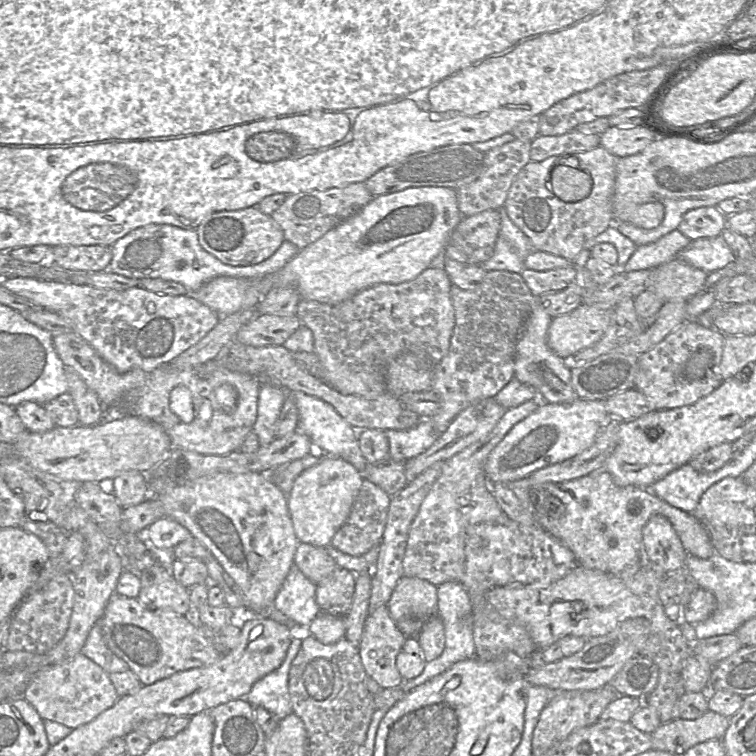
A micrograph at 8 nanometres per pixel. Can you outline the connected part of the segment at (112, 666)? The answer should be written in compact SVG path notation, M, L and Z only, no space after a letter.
M99 621L92 627L81 653L98 664L108 674L124 672L129 669L127 663L106 646Z

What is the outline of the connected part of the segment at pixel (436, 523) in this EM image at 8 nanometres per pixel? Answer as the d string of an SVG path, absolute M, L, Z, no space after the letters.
M537 398L508 409L494 429L480 441L468 446L461 452L444 461L442 471L437 481L423 500L408 533L407 544L402 561L403 576L417 577L438 587L445 582L461 583L465 576L465 533L466 530L479 523L508 523L511 520L503 513L495 498L489 491L484 465L490 452L499 444L505 435L520 421L534 413L540 405Z

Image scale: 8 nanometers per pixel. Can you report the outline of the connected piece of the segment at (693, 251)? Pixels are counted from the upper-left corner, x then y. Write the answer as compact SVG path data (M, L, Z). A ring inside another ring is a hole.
M721 235L692 240L676 256L708 274L734 261L734 254Z

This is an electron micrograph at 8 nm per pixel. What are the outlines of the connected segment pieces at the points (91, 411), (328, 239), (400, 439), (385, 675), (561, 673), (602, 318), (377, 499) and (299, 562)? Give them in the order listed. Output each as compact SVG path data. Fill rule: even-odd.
M66 367L69 394L78 411L78 423L84 426L95 425L104 420L104 407L97 394L91 390L79 374Z
M422 186L422 187L410 187L401 191L378 195L372 198L372 200L367 203L362 209L360 209L353 216L343 221L335 228L328 231L325 235L319 238L317 241L308 245L307 247L298 251L298 253L287 262L287 264L279 271L265 275L259 278L235 278L235 277L227 277L227 276L219 276L213 278L206 284L204 284L201 288L199 288L195 292L190 292L189 295L192 295L196 300L208 306L214 312L216 312L220 316L228 316L235 313L238 313L243 310L254 309L263 299L263 297L274 287L294 287L298 290L301 299L308 300L316 300L326 304L339 304L359 291L371 287L380 283L390 283L390 284L400 284L403 282L407 282L409 280L413 280L418 277L423 271L430 267L432 260L443 250L446 248L447 242L451 236L451 233L458 225L458 223L462 220L463 216L460 213L458 208L457 194L456 190L449 187L441 187L441 186Z
M420 420L419 423L407 430L384 430L389 441L389 458L403 461L418 456L429 449L440 436L430 420Z
M380 606L368 614L359 645L360 658L366 674L383 689L399 687L404 681L397 669L396 658L406 638L390 617L387 606Z
M635 617L621 622L612 632L587 639L580 651L559 661L529 667L526 681L534 686L544 686L554 692L590 691L602 688L612 682L622 666L638 655L640 643L650 632L650 623L646 618Z
M581 304L567 314L553 317L547 333L549 348L566 358L598 342L609 325L611 310Z
M364 479L348 518L333 536L331 546L345 554L360 556L379 544L383 537L391 497L380 487Z
M299 542L294 563L315 585L327 577L337 567L335 560L324 547Z

